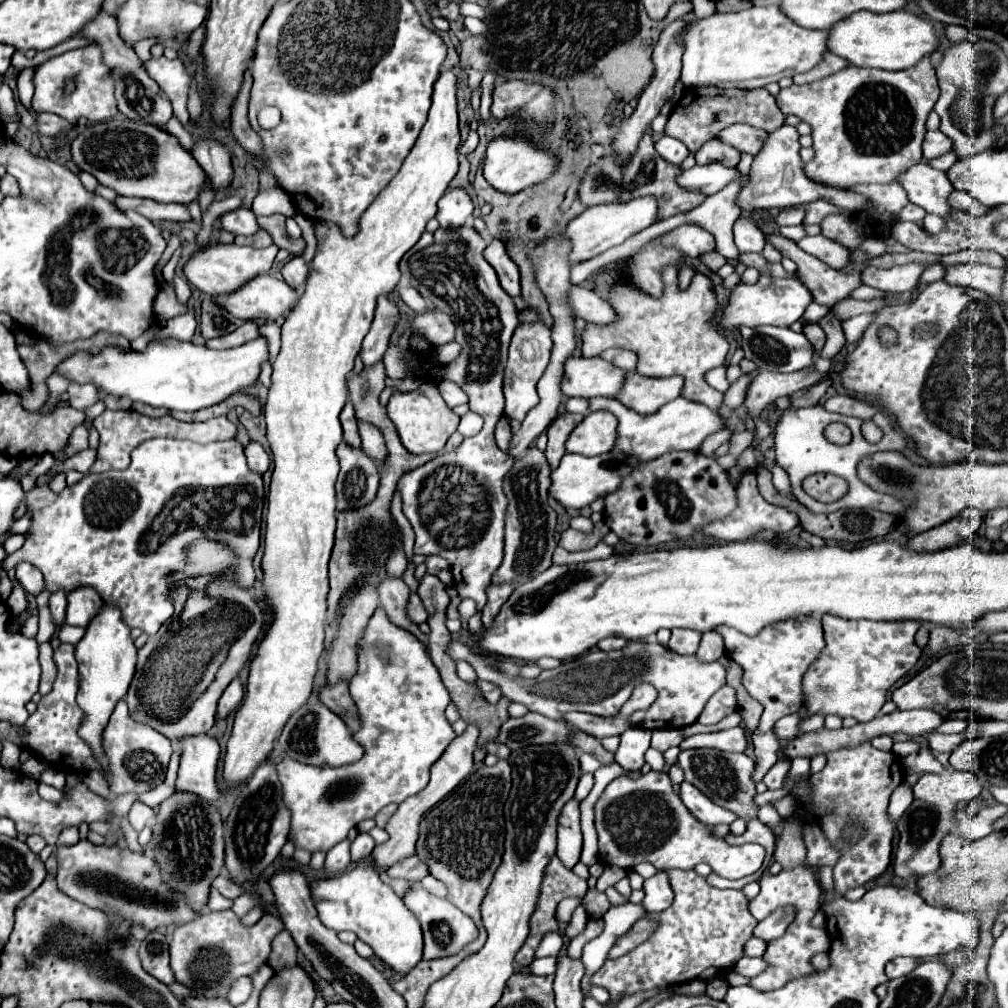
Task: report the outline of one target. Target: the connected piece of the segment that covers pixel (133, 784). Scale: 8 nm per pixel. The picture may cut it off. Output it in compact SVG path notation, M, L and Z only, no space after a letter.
M122 699L106 727L104 751L110 759L110 791L122 793L146 793L164 781L164 773L172 755L172 743L152 727L140 725L130 719L126 701Z

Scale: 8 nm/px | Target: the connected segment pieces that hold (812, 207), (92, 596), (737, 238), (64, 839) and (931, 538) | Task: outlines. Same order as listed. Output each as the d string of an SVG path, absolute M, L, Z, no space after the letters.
M814 201L814 203L806 203L802 205L806 209L806 219L804 223L820 223L826 215L830 213L848 213L848 211L842 211L838 207L834 207L832 203L828 201Z
M76 589L68 595L66 623L88 627L94 615L98 615L98 609L102 609L102 599L94 589Z
M740 217L734 225L734 243L740 253L762 253L766 235L760 231L754 219Z
M66 827L66 829L60 833L56 847L58 847L58 845L72 845L72 843L78 843L78 839L80 839L78 827Z
M968 507L962 511L960 517L936 527L936 529L930 529L926 533L920 533L920 535L914 535L908 543L906 543L906 549L918 553L930 553L930 551L942 551L942 549L950 549L954 545L960 545L967 539L973 537L980 525L982 525L982 513L978 509L972 509Z

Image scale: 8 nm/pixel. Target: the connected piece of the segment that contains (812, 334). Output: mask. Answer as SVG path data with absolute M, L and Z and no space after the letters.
M808 323L808 325L806 325L806 337L808 337L808 341L816 347L816 357L818 357L820 349L822 349L822 345L824 345L824 341L826 341L824 329L822 329L818 323Z

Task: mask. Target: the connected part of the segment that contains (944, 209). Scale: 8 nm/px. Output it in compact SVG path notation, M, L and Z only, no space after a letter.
M926 163L914 165L914 169L906 169L898 183L906 189L908 199L922 207L928 213L936 213L940 217L948 217L950 205L946 203L948 195L954 191L944 171L932 169Z

